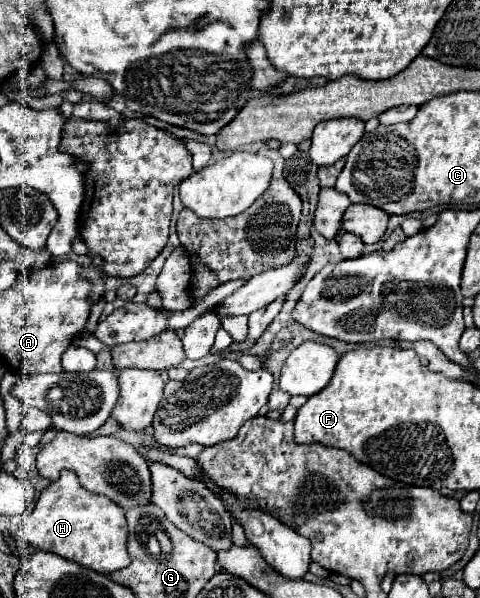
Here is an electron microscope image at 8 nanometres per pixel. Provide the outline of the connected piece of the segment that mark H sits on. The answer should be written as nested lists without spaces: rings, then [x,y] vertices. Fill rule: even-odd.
[[[71,470],[61,472],[61,478],[41,492],[35,508],[21,522],[19,536],[37,550],[55,552],[57,556],[99,574],[111,574],[131,562],[127,552],[127,520],[123,508],[105,496],[85,490]]]

